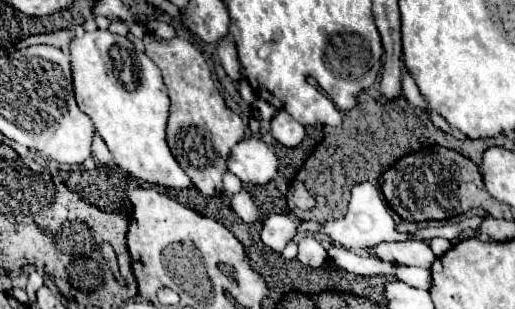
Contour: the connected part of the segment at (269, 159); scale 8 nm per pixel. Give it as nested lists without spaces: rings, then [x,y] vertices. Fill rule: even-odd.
[[[251,121],[249,129],[253,129],[251,135],[231,149],[227,167],[243,183],[265,185],[277,175],[277,157],[261,139],[257,131],[259,125],[255,121]]]

